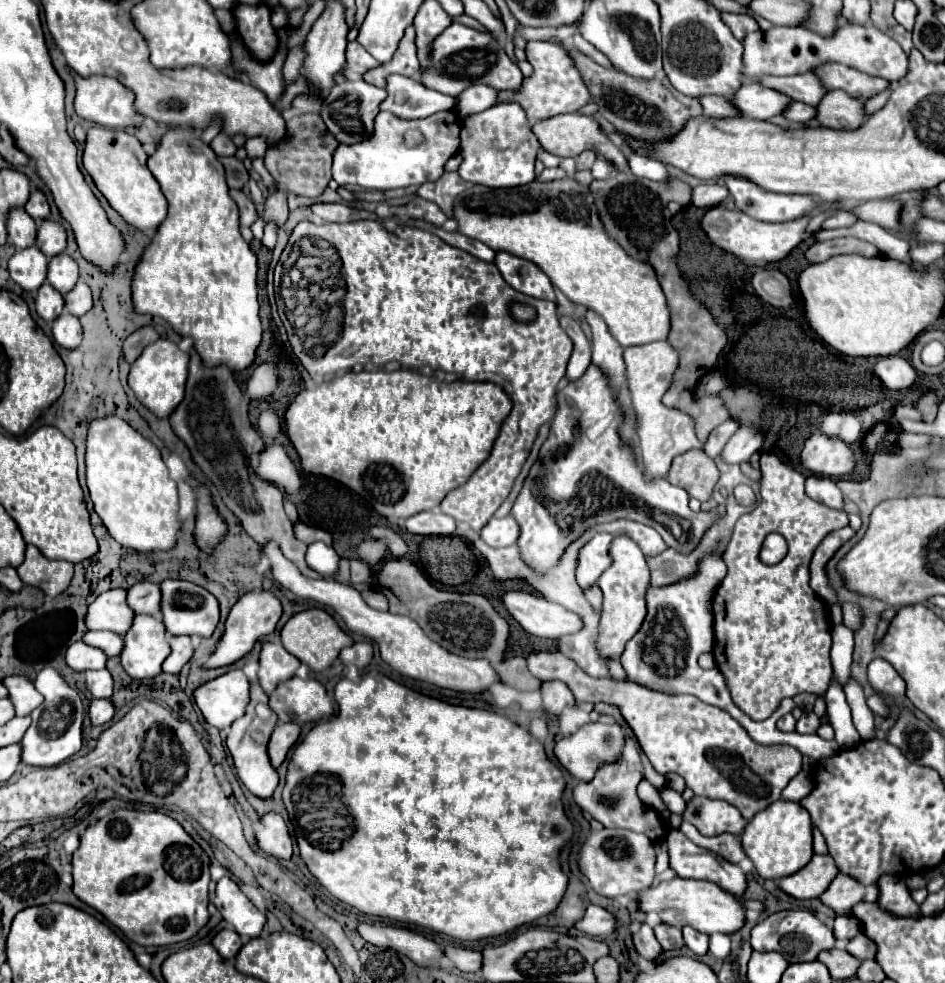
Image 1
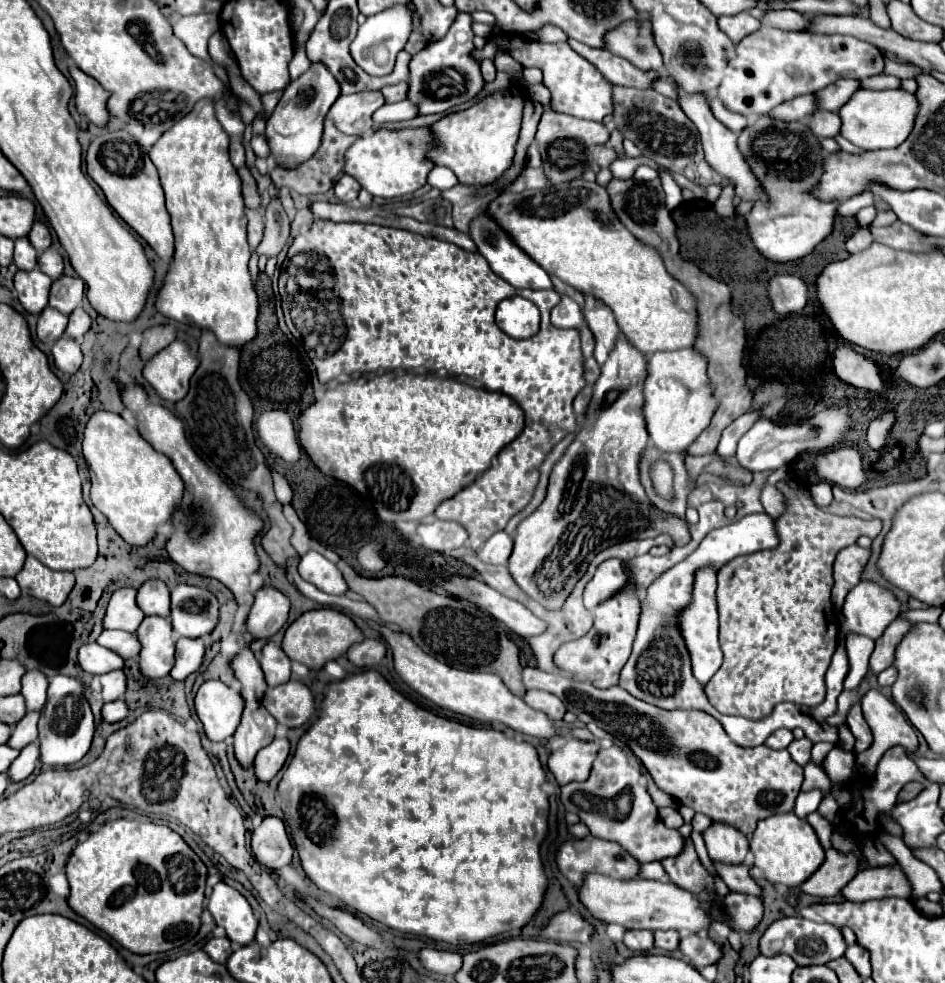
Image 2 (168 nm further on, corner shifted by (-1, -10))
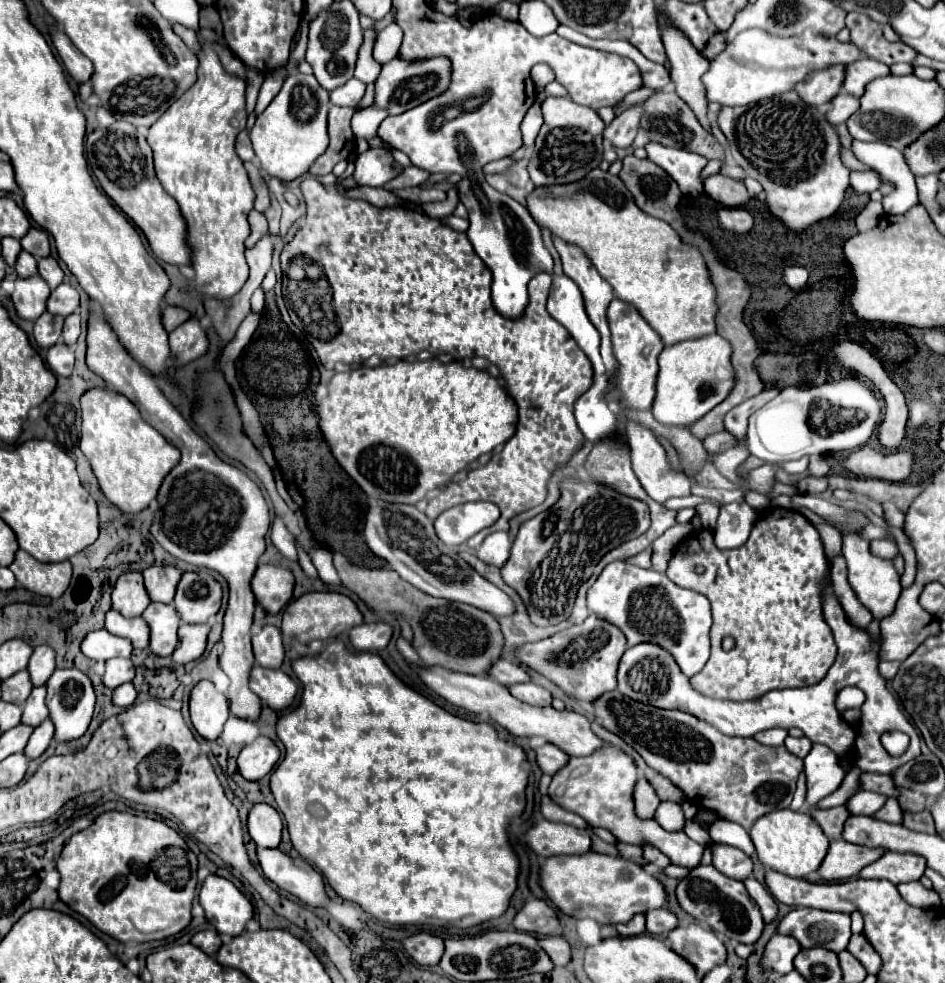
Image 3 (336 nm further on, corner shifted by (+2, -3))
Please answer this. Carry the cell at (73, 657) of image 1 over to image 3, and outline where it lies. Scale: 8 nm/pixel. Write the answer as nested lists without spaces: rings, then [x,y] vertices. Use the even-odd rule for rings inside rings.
[[[100,629],[84,637],[82,653],[92,661],[108,661],[112,657],[130,657],[132,643],[128,639],[108,633],[106,629]]]

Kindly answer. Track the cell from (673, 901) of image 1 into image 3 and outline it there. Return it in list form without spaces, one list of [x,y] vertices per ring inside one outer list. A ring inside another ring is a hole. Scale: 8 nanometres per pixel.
[[[586,853],[580,857],[560,855],[550,857],[542,865],[540,885],[562,913],[576,919],[590,917],[600,923],[628,923],[638,913],[648,913],[652,909],[664,909],[668,905],[668,895],[664,885],[640,865],[626,861],[622,857]]]

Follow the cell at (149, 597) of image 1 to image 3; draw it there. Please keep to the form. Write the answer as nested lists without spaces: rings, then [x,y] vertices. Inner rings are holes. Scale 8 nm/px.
[[[154,565],[142,571],[144,575],[144,585],[148,591],[150,601],[160,601],[160,603],[172,603],[176,585],[182,577],[182,573],[172,567],[172,565]]]

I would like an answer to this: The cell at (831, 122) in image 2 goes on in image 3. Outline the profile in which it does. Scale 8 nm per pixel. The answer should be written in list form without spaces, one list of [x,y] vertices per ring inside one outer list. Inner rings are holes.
[[[840,91],[830,103],[832,103],[832,109],[826,113],[826,121],[834,127],[844,123],[858,109],[858,99],[852,95],[846,95],[844,91]]]

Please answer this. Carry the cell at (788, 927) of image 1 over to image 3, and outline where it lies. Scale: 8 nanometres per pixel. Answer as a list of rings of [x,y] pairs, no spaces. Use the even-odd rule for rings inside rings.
[[[802,907],[790,911],[778,923],[776,933],[794,937],[802,949],[824,947],[838,953],[850,939],[850,915]]]

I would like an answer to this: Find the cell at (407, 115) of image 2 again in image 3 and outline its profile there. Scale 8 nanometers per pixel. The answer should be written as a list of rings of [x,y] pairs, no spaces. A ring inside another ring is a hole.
[[[376,105],[358,109],[352,117],[352,131],[356,137],[364,137],[364,139],[372,139],[376,137],[376,129],[378,125],[388,117],[388,111]]]

